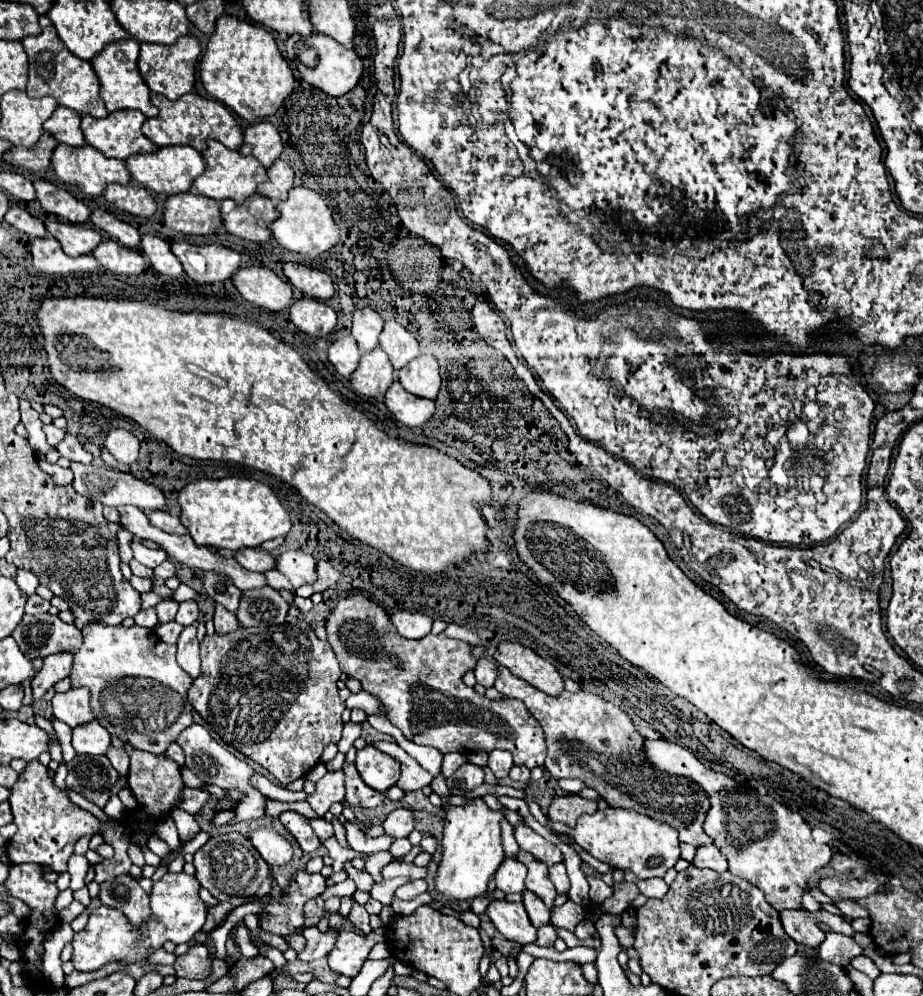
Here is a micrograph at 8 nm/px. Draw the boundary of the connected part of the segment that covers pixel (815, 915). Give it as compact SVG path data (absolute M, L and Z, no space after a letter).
M783 910L781 912L781 922L785 932L805 948L819 948L821 942L825 940L823 930L817 926L819 922L825 922L831 926L831 930L841 932L845 936L855 936L855 930L851 924L847 924L841 916L835 916L827 910L819 912L805 912L805 910Z

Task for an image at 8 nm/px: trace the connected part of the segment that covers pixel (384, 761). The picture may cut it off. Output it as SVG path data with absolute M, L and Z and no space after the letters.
M365 746L363 750L357 750L355 764L363 782L377 792L385 792L395 786L401 774L397 760L377 750L375 746Z

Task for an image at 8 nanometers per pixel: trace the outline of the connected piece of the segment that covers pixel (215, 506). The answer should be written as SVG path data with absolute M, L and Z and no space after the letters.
M223 478L223 480L197 480L179 492L181 524L189 530L191 538L201 546L211 548L257 548L265 540L287 536L291 520L275 492L257 480L249 478Z

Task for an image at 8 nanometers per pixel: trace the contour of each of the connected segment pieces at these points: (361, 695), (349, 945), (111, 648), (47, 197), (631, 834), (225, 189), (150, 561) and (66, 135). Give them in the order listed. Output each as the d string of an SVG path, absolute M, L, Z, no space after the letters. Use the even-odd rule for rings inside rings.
M363 690L357 692L357 694L351 694L345 704L347 704L349 710L361 708L361 710L365 710L367 714L381 714L381 716L385 716L385 710L381 708L381 702L379 702L375 696L363 692Z
M385 928L373 930L371 934L357 934L351 930L341 930L333 950L329 952L329 968L337 974L355 978L365 964L371 948L377 942L385 942Z
M89 624L83 630L83 646L75 652L71 686L85 686L91 692L91 712L111 734L131 748L161 754L175 742L181 730L193 724L187 690L191 678L175 662L175 646L165 644L149 628ZM151 678L151 680L129 680Z
M35 180L33 186L37 192L37 200L45 208L45 212L71 224L85 224L89 220L89 208L73 198L67 190L57 188L53 182L47 180Z
M603 808L597 810L595 814L581 816L575 828L563 826L553 820L549 820L549 826L555 832L575 838L575 842L583 846L597 860L619 870L631 870L635 872L637 878L663 878L665 872L673 868L675 862L679 860L677 830L665 822L655 822L653 818L643 816L635 810Z
M209 140L209 148L203 152L203 160L205 172L199 178L195 178L193 188L207 198L215 200L231 198L237 204L243 204L243 200L247 200L257 192L257 184L267 180L267 170L261 162L257 162L253 156L241 156L237 150L229 150L217 140Z
M133 542L131 548L133 548L133 556L135 556L141 564L145 564L147 568L155 568L155 566L159 566L161 562L167 560L165 550L153 550L153 548L147 548L147 546L141 544L141 542Z
M57 108L53 116L43 124L45 132L51 132L59 142L69 146L83 146L85 136L81 132L81 114L71 112L69 108Z

